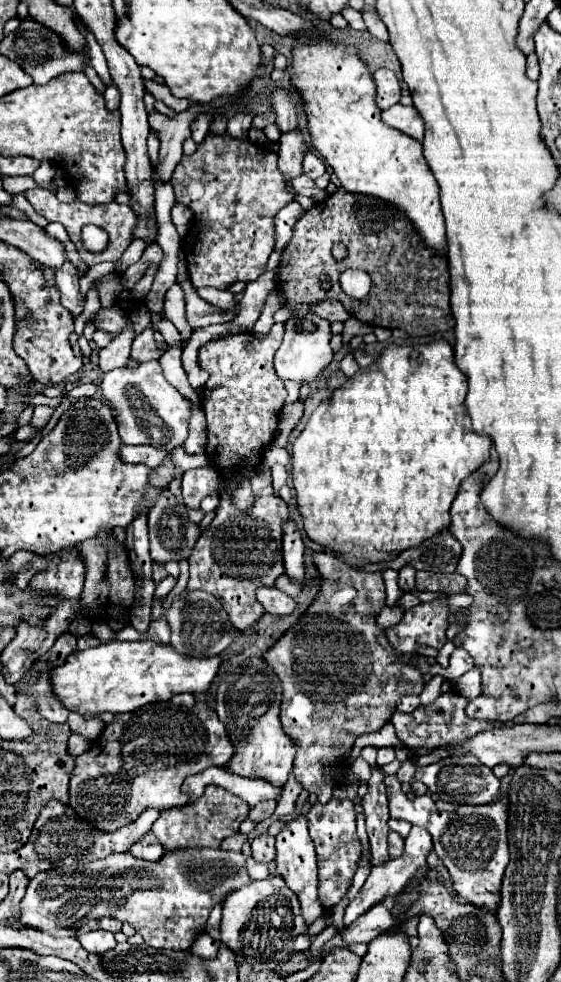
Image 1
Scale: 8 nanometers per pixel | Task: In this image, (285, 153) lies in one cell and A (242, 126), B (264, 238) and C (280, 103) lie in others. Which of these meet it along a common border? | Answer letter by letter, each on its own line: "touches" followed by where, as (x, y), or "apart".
A: apart
B: touches (281, 172)
C: touches (289, 130)

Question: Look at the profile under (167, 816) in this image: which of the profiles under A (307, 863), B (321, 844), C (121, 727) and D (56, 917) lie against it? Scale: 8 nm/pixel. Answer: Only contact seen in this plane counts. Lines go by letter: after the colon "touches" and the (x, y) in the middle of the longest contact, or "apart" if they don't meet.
A: apart
B: apart
C: touches (174, 807)
D: touches (191, 847)

